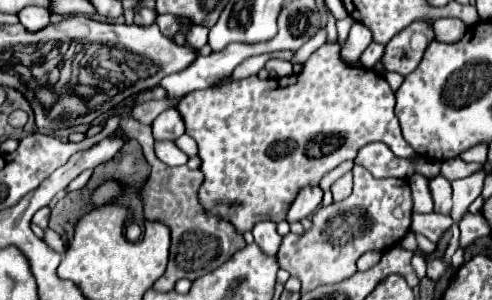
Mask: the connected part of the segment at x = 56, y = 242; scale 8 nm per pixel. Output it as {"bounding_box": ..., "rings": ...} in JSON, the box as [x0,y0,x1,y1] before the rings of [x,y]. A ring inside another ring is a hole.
{"bounding_box":[44,230,68,252],"rings":[[[46,230],[46,236],[44,236],[44,242],[52,248],[52,250],[56,250],[56,252],[66,252],[66,248],[68,248],[68,244],[66,244],[66,240],[62,240],[54,230]]]}

